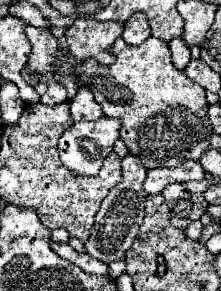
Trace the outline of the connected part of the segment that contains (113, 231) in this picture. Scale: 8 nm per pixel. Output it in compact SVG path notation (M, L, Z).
M126 155L122 159L122 181L108 193L108 197L102 201L100 211L96 213L94 229L90 233L90 239L84 243L86 253L102 263L112 263L116 259L122 259L128 247L132 245L138 227L142 225L144 217L144 201L146 201L146 191L142 189L142 183L146 179L146 169L140 163L138 157Z

